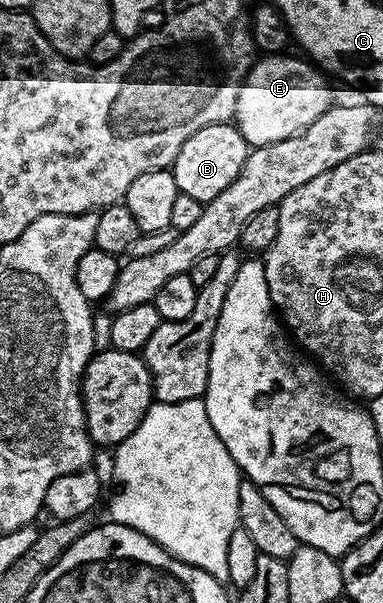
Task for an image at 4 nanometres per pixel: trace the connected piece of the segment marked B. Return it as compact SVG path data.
M232 122L207 125L207 129L199 129L199 133L192 135L183 149L179 149L179 157L175 157L173 162L171 170L178 192L187 197L195 197L203 205L211 202L219 197L219 193L223 193L223 189L227 189L227 185L235 181L250 150L249 144Z

